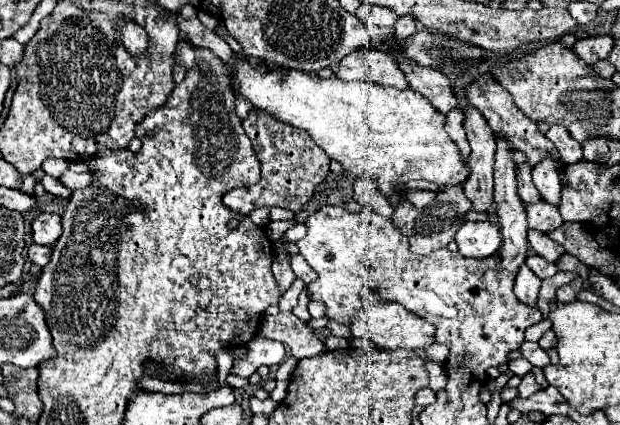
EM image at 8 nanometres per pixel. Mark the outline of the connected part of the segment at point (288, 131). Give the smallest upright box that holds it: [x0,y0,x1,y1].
[223,110,331,216]

